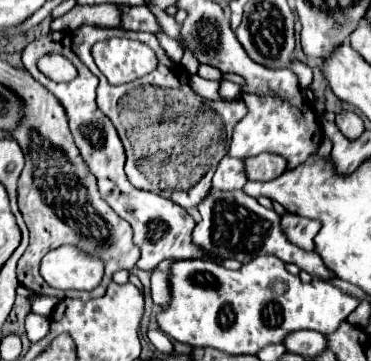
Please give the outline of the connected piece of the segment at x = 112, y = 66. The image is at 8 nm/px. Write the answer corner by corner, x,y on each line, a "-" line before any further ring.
108,39
92,47
92,57
98,69
112,85
124,85
140,79
158,67
156,53
132,39

